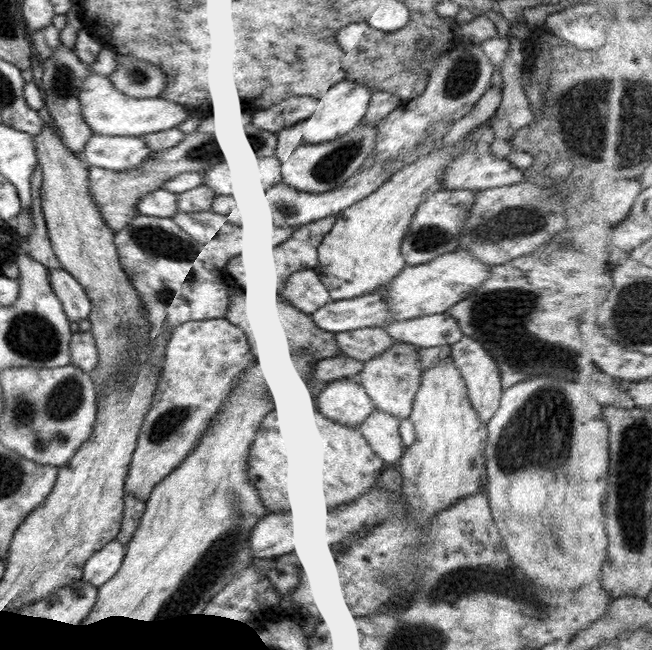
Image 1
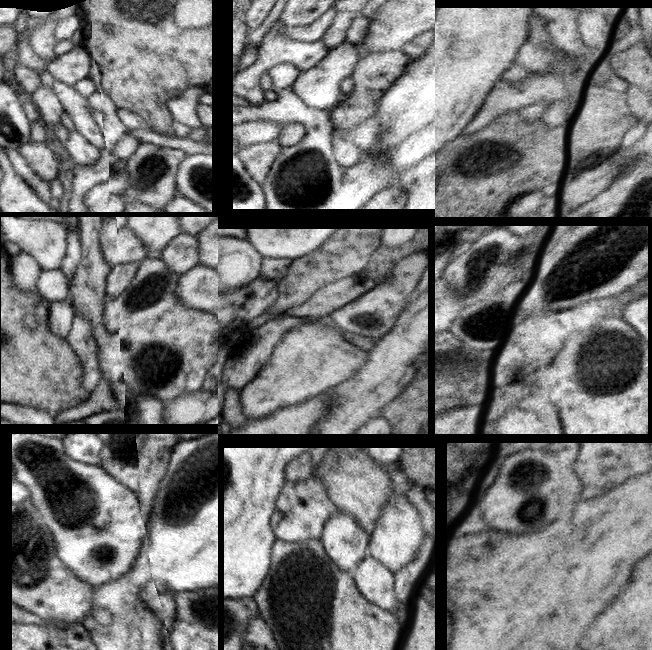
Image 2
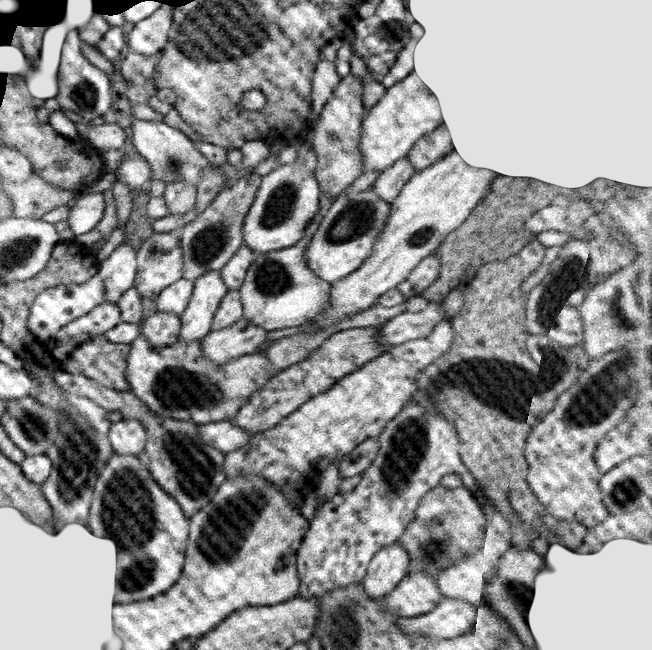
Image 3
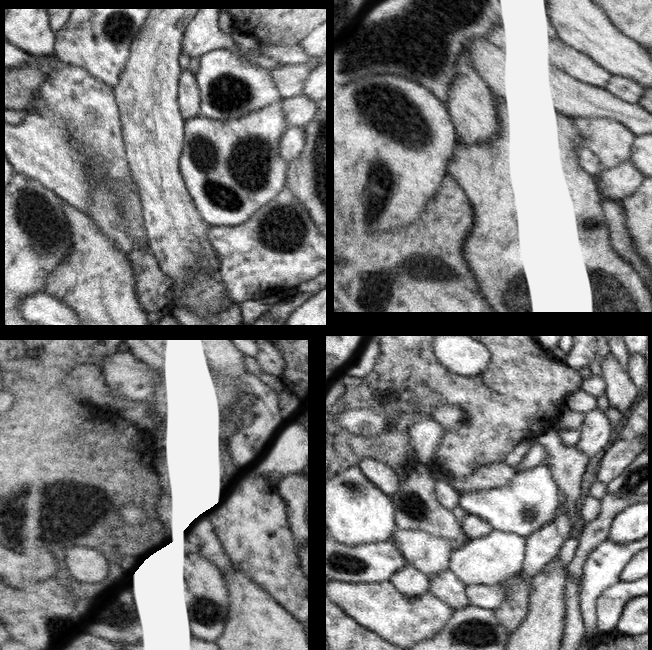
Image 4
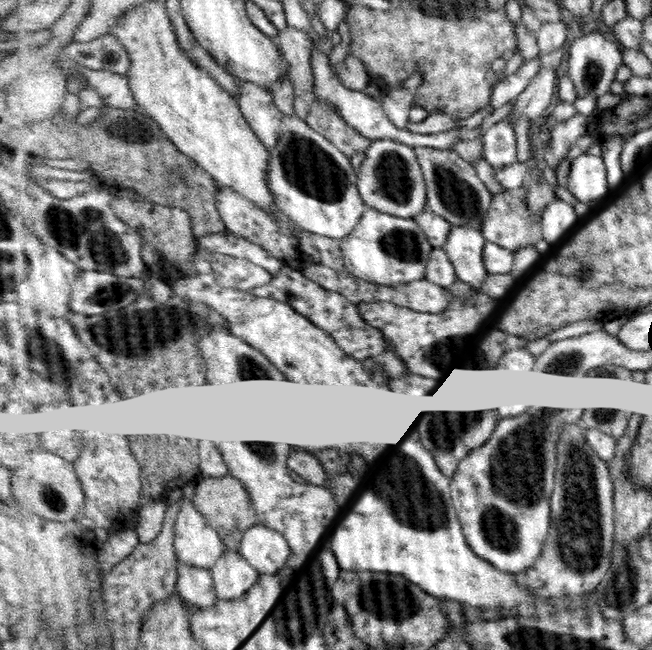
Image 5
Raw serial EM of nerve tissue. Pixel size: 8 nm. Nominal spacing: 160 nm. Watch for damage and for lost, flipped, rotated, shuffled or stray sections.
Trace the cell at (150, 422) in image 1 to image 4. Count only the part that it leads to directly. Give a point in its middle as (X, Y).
(77, 102)

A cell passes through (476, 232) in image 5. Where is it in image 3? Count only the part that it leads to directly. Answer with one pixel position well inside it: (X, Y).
(208, 290)

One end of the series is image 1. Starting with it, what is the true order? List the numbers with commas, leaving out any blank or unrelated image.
1, 4, 2, 5, 3

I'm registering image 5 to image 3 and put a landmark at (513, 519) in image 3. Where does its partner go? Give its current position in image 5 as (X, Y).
(156, 526)

